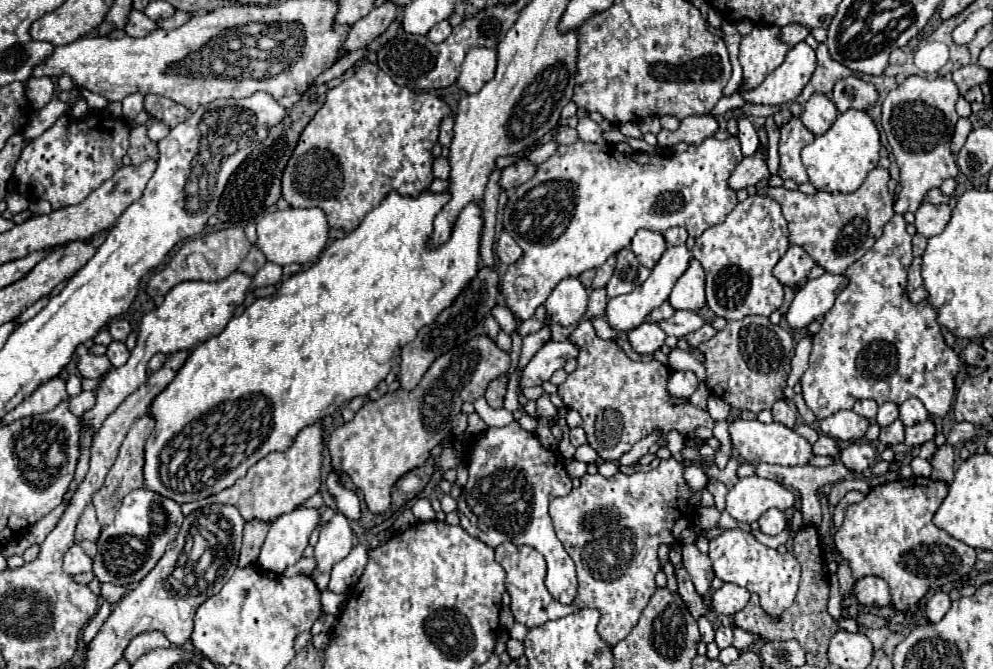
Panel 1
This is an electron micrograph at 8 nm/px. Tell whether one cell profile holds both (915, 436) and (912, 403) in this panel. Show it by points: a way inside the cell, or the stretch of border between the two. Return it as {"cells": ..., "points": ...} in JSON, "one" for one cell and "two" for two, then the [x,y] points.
{"cells":"two","points":[[906,427],[914,426],[915,424],[919,424],[919,422],[924,422],[925,420],[931,418]]}

